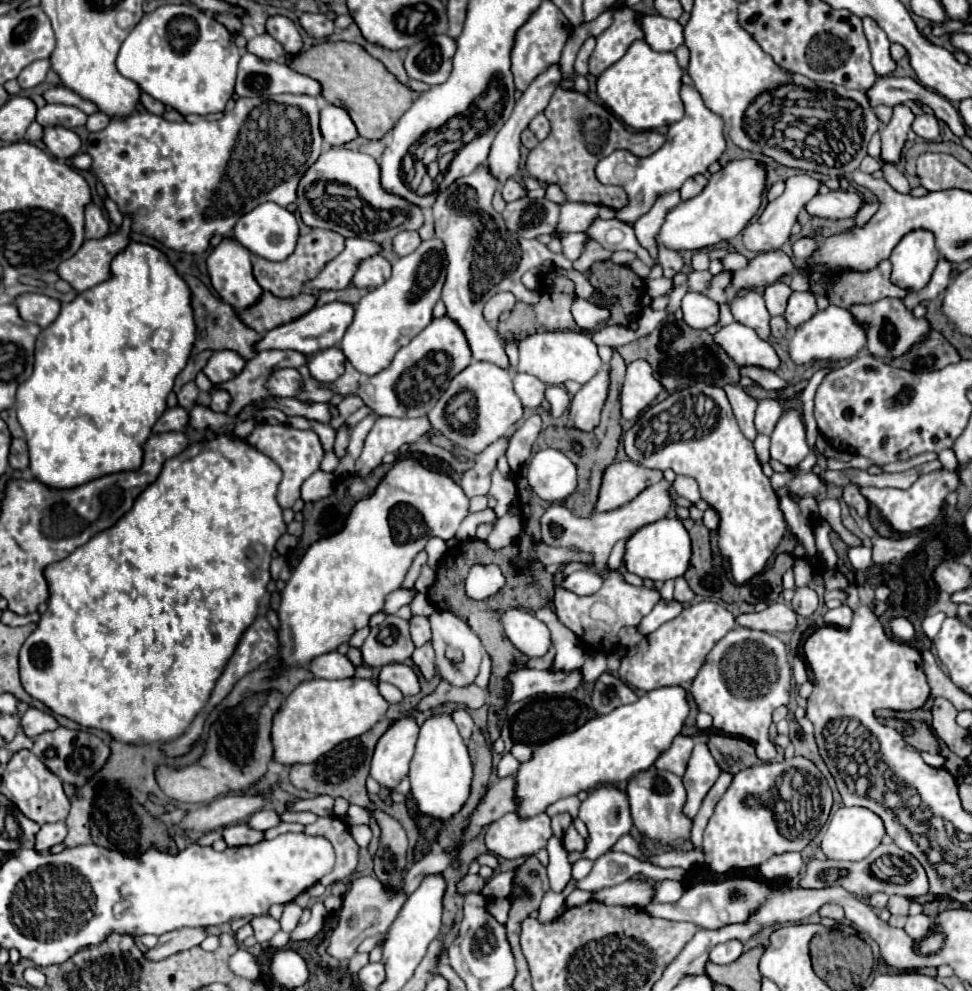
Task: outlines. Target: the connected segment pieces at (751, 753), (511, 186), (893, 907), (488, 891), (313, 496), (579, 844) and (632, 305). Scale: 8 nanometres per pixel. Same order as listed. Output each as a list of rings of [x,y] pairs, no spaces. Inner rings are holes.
[[[713,734],[707,738],[707,746],[717,760],[719,768],[729,774],[737,774],[753,764],[757,764],[755,748],[751,742],[735,736],[725,734]]]
[[[507,180],[507,182],[501,186],[501,194],[503,194],[505,202],[513,202],[513,200],[519,200],[519,198],[527,196],[527,190],[525,190],[517,180]]]
[[[891,896],[889,898],[889,904],[887,904],[887,910],[891,914],[901,914],[901,916],[907,916],[907,910],[909,910],[909,900],[905,896]]]
[[[513,870],[491,878],[491,882],[487,882],[483,886],[481,896],[485,896],[487,900],[491,900],[491,898],[507,898],[507,894],[511,890],[511,878],[513,878]]]
[[[327,472],[311,474],[301,486],[303,502],[317,502],[317,500],[329,496],[333,492],[333,480],[335,480],[335,476],[327,474]]]
[[[571,826],[571,828],[565,832],[565,836],[563,836],[563,846],[565,846],[569,852],[573,852],[573,850],[583,850],[585,840],[583,840],[583,836],[575,830],[575,826]]]
[[[615,262],[593,264],[589,282],[595,288],[589,302],[611,312],[607,324],[629,326],[639,318],[643,310],[641,298],[645,292],[645,282],[635,276],[629,266]]]

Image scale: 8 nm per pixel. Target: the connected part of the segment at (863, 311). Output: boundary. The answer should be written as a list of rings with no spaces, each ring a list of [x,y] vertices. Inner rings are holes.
[[[881,298],[873,304],[855,304],[851,306],[851,314],[859,318],[859,322],[867,322],[867,348],[873,356],[881,356],[885,360],[897,358],[905,354],[915,342],[919,342],[929,332],[927,320],[917,320],[899,298]]]

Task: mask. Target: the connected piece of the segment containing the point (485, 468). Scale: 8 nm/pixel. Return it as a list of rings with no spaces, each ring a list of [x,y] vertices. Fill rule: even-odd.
[[[503,436],[499,442],[493,442],[487,450],[483,450],[473,466],[461,474],[461,488],[463,492],[473,498],[481,494],[489,494],[491,488],[491,472],[497,464],[497,458],[507,450],[507,436]]]

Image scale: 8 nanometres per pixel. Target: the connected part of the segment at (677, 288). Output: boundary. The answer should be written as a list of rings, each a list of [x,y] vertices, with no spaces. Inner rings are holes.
[[[679,272],[673,276],[673,292],[669,296],[669,306],[667,306],[671,312],[675,312],[679,308],[679,302],[685,296],[685,292],[687,292],[687,274]]]

